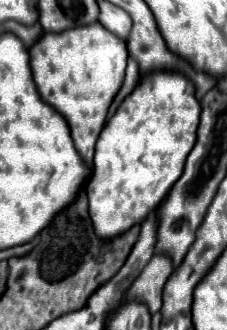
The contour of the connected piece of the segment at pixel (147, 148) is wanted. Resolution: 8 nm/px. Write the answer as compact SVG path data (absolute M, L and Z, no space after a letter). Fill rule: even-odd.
M148 74L142 76L134 92L120 104L118 112L106 122L94 154L94 174L86 184L90 202L90 218L98 238L116 238L132 226L146 220L166 198L174 182L182 176L188 152L196 142L200 120L200 102L194 98L194 86L180 74Z

